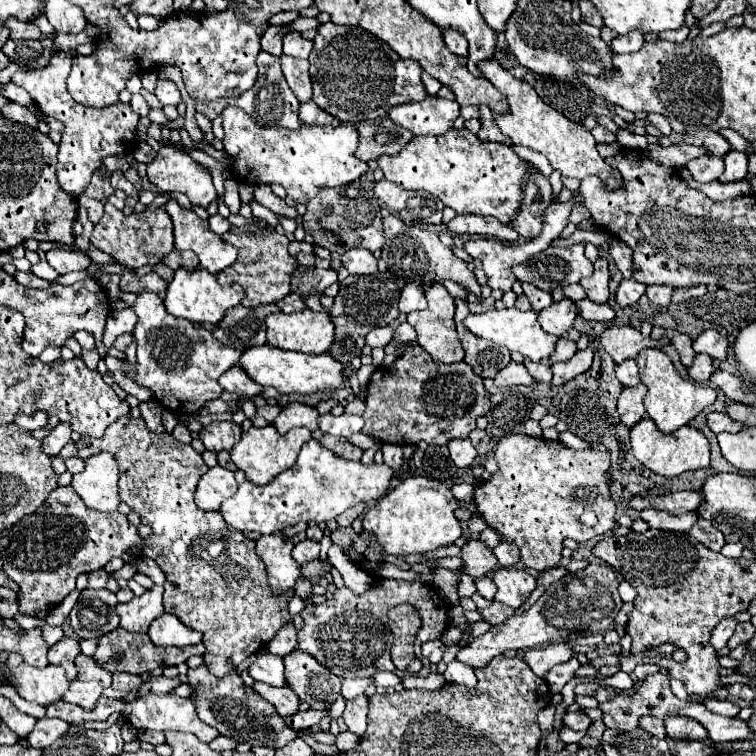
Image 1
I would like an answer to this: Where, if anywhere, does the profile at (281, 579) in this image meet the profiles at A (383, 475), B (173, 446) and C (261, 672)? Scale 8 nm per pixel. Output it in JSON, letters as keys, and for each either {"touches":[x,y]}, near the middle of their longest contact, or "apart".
{"A":{"touches":[272,533]},"B":{"touches":[268,587]},"C":"apart"}

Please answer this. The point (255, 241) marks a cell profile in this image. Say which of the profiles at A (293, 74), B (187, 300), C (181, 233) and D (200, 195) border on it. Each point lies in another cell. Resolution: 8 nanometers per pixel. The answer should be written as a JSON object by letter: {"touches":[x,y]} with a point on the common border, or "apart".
{"A":"apart","B":{"touches":[232,284]},"C":{"touches":[236,257]},"D":"apart"}

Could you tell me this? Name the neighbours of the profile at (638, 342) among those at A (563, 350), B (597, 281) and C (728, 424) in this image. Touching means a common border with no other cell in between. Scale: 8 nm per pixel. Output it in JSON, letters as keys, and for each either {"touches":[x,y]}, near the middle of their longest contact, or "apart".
{"A":"apart","B":"apart","C":"apart"}

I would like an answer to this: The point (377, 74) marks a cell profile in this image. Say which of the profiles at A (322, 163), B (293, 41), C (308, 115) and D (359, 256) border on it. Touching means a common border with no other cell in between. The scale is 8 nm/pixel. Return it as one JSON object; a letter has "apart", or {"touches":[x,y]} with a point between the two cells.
{"A":{"touches":[348,123]},"B":{"touches":[312,49]},"C":{"touches":[326,111]},"D":"apart"}

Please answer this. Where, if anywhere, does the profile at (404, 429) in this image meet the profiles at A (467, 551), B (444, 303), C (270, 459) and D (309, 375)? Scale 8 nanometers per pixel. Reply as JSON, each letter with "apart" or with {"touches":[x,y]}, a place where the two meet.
{"A":"apart","B":{"touches":[434,360]},"C":"apart","D":"apart"}

